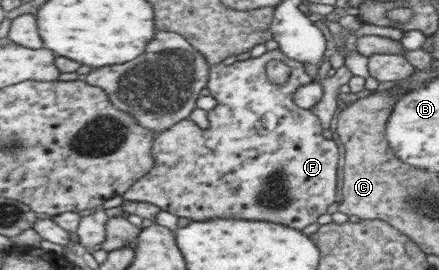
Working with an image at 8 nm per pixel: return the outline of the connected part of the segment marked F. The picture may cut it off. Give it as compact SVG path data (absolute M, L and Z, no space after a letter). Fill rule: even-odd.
M278 49L268 50L268 52L262 54L259 58L248 58L247 60L240 60L240 62L235 61L233 64L230 64L230 66L224 66L221 63L213 65L207 87L209 95L216 101L216 106L214 106L212 110L207 111L207 127L200 128L192 121L180 120L179 123L174 124L166 132L155 134L154 146L152 146L154 166L146 175L140 178L138 182L128 187L121 197L123 200L130 200L130 202L152 202L154 206L158 206L160 210L166 210L166 212L170 212L170 214L174 214L174 216L178 218L187 218L190 221L203 221L215 218L244 218L244 220L263 220L299 230L302 230L302 228L308 226L308 224L312 224L312 222L316 222L316 219L326 213L326 208L334 202L334 186L336 186L336 164L338 164L338 158L336 158L336 144L332 142L332 139L326 140L326 138L322 138L322 132L320 132L322 128L320 128L320 124L318 124L318 118L309 110L298 108L298 106L292 102L292 92L294 92L294 89L310 81L312 81L312 77L304 73L302 65L291 60L290 57L286 57ZM270 60L278 60L290 68L290 75L288 75L286 82L278 84L268 80L264 73L264 67L266 66L266 62ZM158 176L164 176L164 178L170 176L170 180L174 180L172 184L196 184L196 186L182 186L182 190L180 190L180 186L174 186L174 188L172 188L172 186L170 186L170 188L168 188L168 186L156 186L156 184L158 184L158 182L156 182Z

